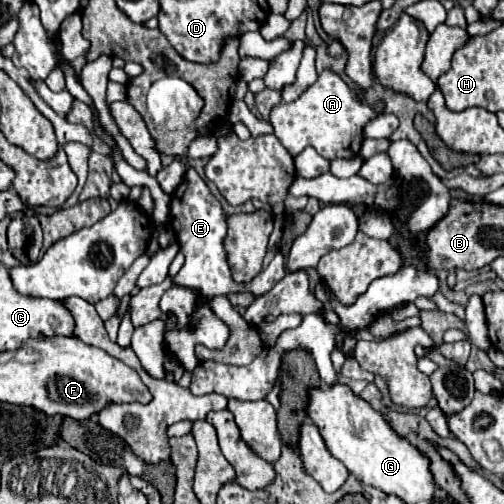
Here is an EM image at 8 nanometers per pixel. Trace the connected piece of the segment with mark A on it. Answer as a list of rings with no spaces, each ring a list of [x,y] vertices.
[[[324,69],[318,75],[316,83],[310,85],[296,101],[272,107],[270,123],[274,127],[274,135],[292,157],[302,153],[306,147],[314,147],[328,161],[352,159],[358,157],[360,145],[364,141],[364,125],[380,117],[384,113],[384,107],[384,101],[376,101],[374,105],[364,103],[338,73]]]

